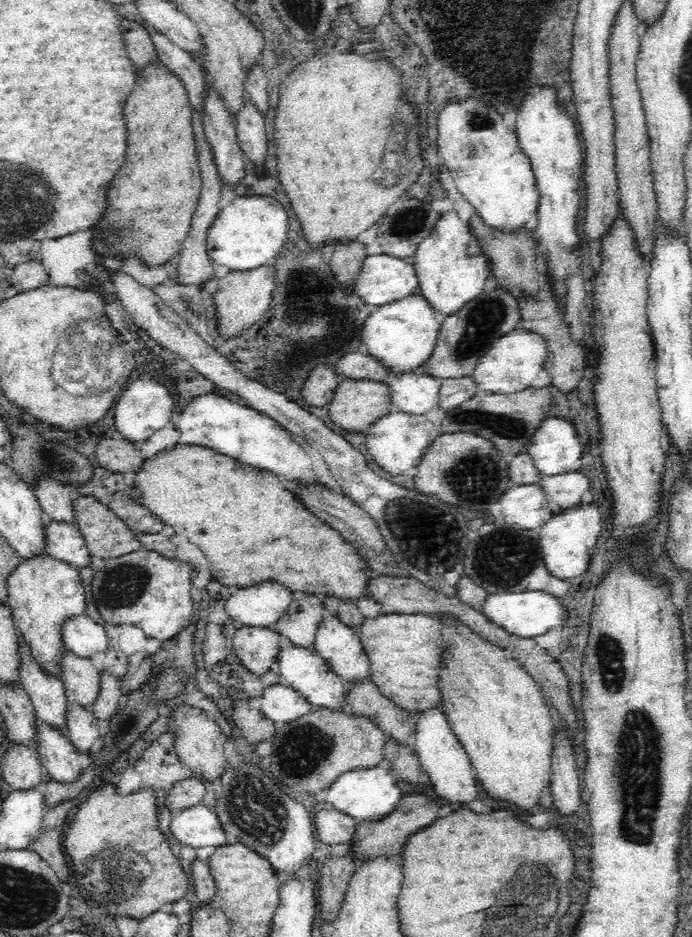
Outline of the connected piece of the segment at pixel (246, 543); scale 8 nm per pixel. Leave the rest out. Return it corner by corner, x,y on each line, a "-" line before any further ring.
180,443
168,450
158,450
150,456
150,460
142,463
136,472
133,488
142,496
136,498
142,508
146,508
164,524
172,526
175,534
186,536
200,548
207,558
210,572
218,582
240,587
260,582
261,579
275,579
292,591
321,595
326,613
338,617
348,626
359,626
364,620
355,600
370,597
366,592
366,584
370,579
366,574
366,561
339,530
320,520
306,510
298,499
294,499
294,493
274,473
243,464
212,447

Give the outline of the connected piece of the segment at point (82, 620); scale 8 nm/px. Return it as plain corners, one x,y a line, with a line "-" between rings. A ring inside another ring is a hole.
87,615
68,618
63,624
63,641
68,651
72,651
80,658
91,658
97,652
104,652
108,648
106,630
100,624
92,621

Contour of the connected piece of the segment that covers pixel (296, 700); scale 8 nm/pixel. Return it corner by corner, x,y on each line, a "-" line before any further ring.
280,682
266,686
261,700
261,710
266,718
281,724
300,718
315,709
299,690

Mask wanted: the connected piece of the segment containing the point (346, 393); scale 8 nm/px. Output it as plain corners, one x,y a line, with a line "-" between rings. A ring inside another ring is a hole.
340,378
332,401
326,407
331,421
348,433
366,432
372,422
391,410
390,386
379,379

